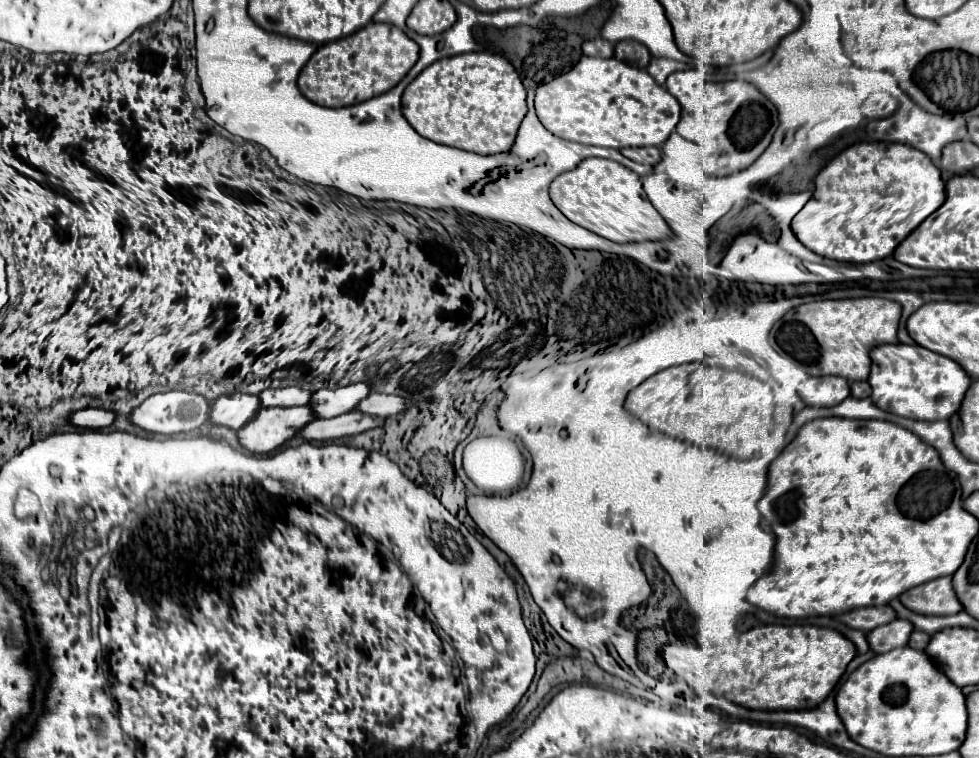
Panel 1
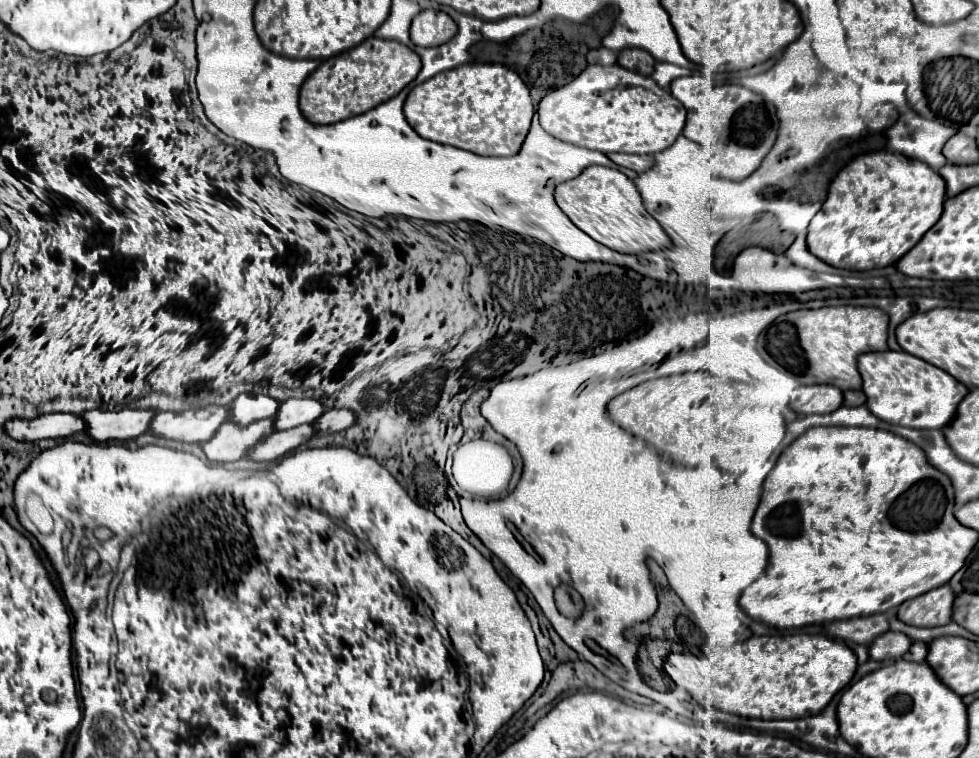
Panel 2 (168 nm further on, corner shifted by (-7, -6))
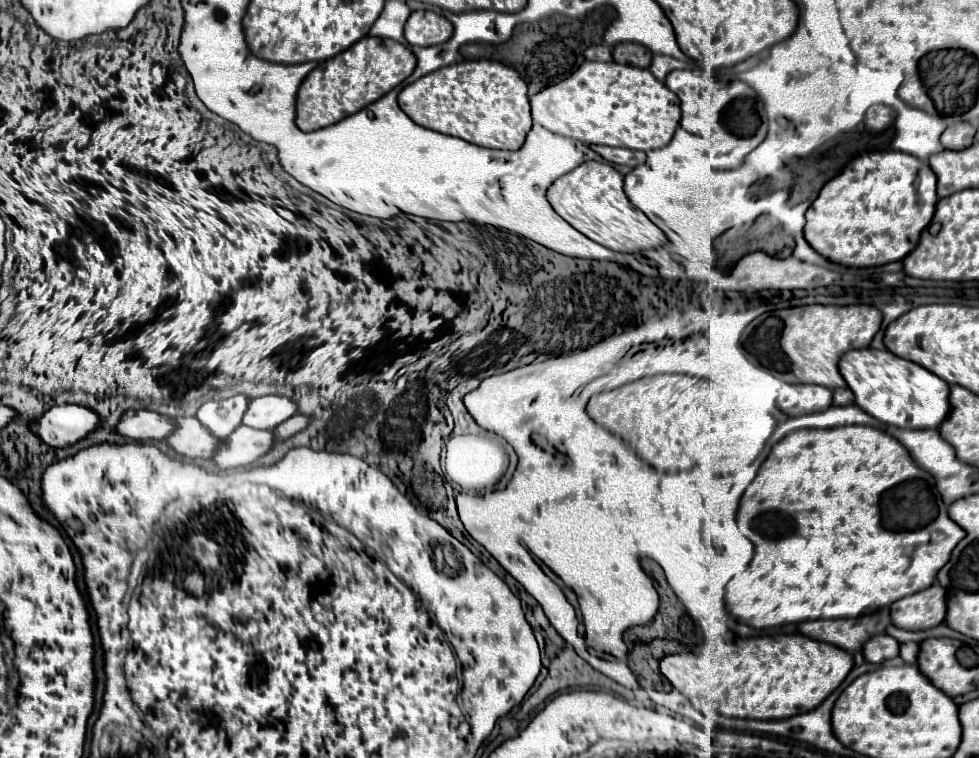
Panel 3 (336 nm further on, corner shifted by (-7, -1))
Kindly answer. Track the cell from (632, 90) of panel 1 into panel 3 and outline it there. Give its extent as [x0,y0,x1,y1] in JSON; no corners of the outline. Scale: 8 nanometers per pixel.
[530,60,680,150]

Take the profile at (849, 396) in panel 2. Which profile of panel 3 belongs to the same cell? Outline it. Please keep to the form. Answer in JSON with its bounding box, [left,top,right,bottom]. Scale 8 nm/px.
[832,388,854,406]

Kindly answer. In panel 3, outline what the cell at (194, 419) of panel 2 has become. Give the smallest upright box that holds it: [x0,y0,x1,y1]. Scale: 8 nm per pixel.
[116,410,174,442]

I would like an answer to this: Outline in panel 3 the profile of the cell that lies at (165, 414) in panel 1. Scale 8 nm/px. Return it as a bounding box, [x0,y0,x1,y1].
[30,404,98,448]

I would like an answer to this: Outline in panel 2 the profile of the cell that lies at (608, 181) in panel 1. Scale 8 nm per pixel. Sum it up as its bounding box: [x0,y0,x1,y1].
[554,165,672,253]

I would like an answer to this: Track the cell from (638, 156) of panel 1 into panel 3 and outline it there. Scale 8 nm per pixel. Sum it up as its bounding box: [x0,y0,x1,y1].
[590,144,646,166]

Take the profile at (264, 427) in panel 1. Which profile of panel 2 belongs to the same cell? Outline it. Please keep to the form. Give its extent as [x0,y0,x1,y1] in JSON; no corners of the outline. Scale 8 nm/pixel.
[202,419,274,463]

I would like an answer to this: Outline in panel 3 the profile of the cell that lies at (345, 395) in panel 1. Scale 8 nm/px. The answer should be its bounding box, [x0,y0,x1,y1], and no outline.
[242,396,296,430]

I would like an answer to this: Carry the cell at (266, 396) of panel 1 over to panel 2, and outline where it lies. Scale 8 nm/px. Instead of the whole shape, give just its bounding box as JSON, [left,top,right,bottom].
[232,393,278,425]

